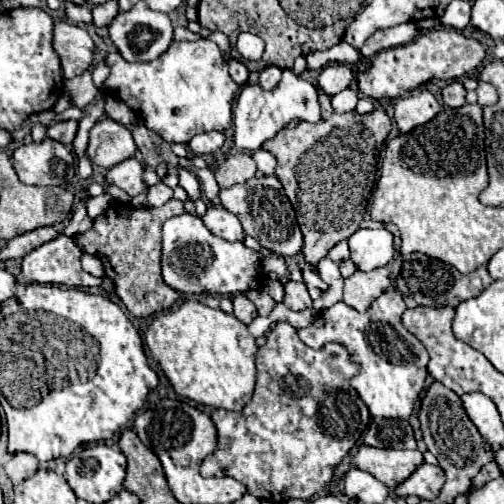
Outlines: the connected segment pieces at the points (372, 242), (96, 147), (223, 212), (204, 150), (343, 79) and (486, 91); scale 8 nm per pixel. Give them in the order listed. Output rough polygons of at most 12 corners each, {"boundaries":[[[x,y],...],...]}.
{"boundaries":[[[360,228],[348,238],[352,262],[364,272],[394,258],[394,236]],[[112,118],[90,130],[86,154],[112,168],[136,154],[130,130]],[[208,206],[202,222],[224,240],[242,240],[240,220],[222,206]],[[222,132],[194,136],[188,146],[194,154],[210,154],[222,148]],[[328,64],[318,76],[318,86],[334,96],[352,82],[346,64]],[[478,84],[478,104],[490,106],[498,102],[498,92],[492,84]]]}

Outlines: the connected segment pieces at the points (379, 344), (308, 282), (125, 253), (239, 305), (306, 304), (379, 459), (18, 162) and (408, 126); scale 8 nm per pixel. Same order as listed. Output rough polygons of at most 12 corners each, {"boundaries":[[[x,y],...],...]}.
{"boundaries":[[[398,290],[362,314],[336,302],[300,328],[346,346],[374,418],[408,420],[428,352],[400,322]],[[303,269],[303,282],[307,288],[328,290],[317,273]],[[114,202],[84,252],[108,260],[116,296],[148,318],[180,298],[160,274],[160,230],[184,204]],[[236,294],[234,316],[250,324],[258,316],[254,306],[244,294]],[[286,282],[284,304],[290,310],[312,308],[302,282]],[[360,446],[352,464],[388,488],[424,462],[420,450]],[[46,138],[22,144],[12,162],[32,186],[66,186],[72,150]],[[428,90],[396,102],[394,120],[410,132],[440,112]]]}

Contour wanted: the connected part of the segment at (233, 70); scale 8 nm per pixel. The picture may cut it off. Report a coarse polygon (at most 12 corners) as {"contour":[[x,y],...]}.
{"contour":[[234,60],[230,64],[230,76],[236,84],[244,86],[248,80],[246,64]]}

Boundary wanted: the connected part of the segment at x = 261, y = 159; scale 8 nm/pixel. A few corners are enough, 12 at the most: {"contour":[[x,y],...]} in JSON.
{"contour":[[270,152],[252,154],[262,174],[274,174],[276,158]]}

